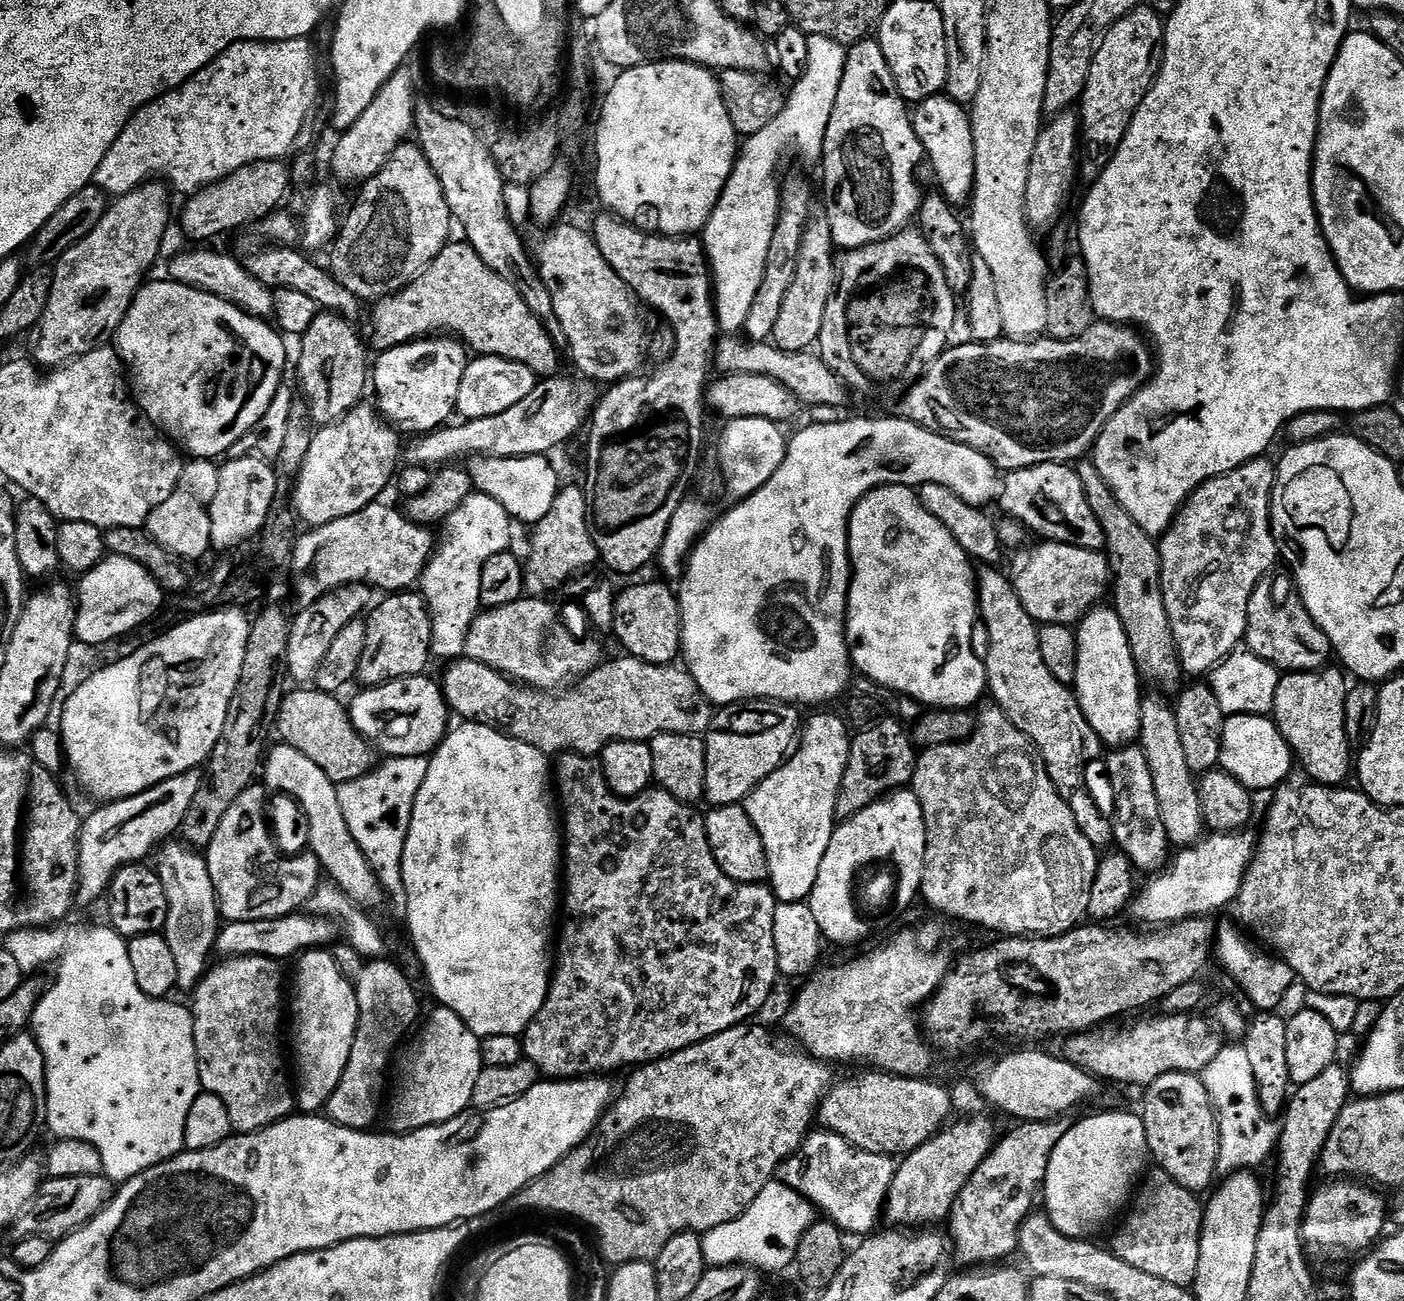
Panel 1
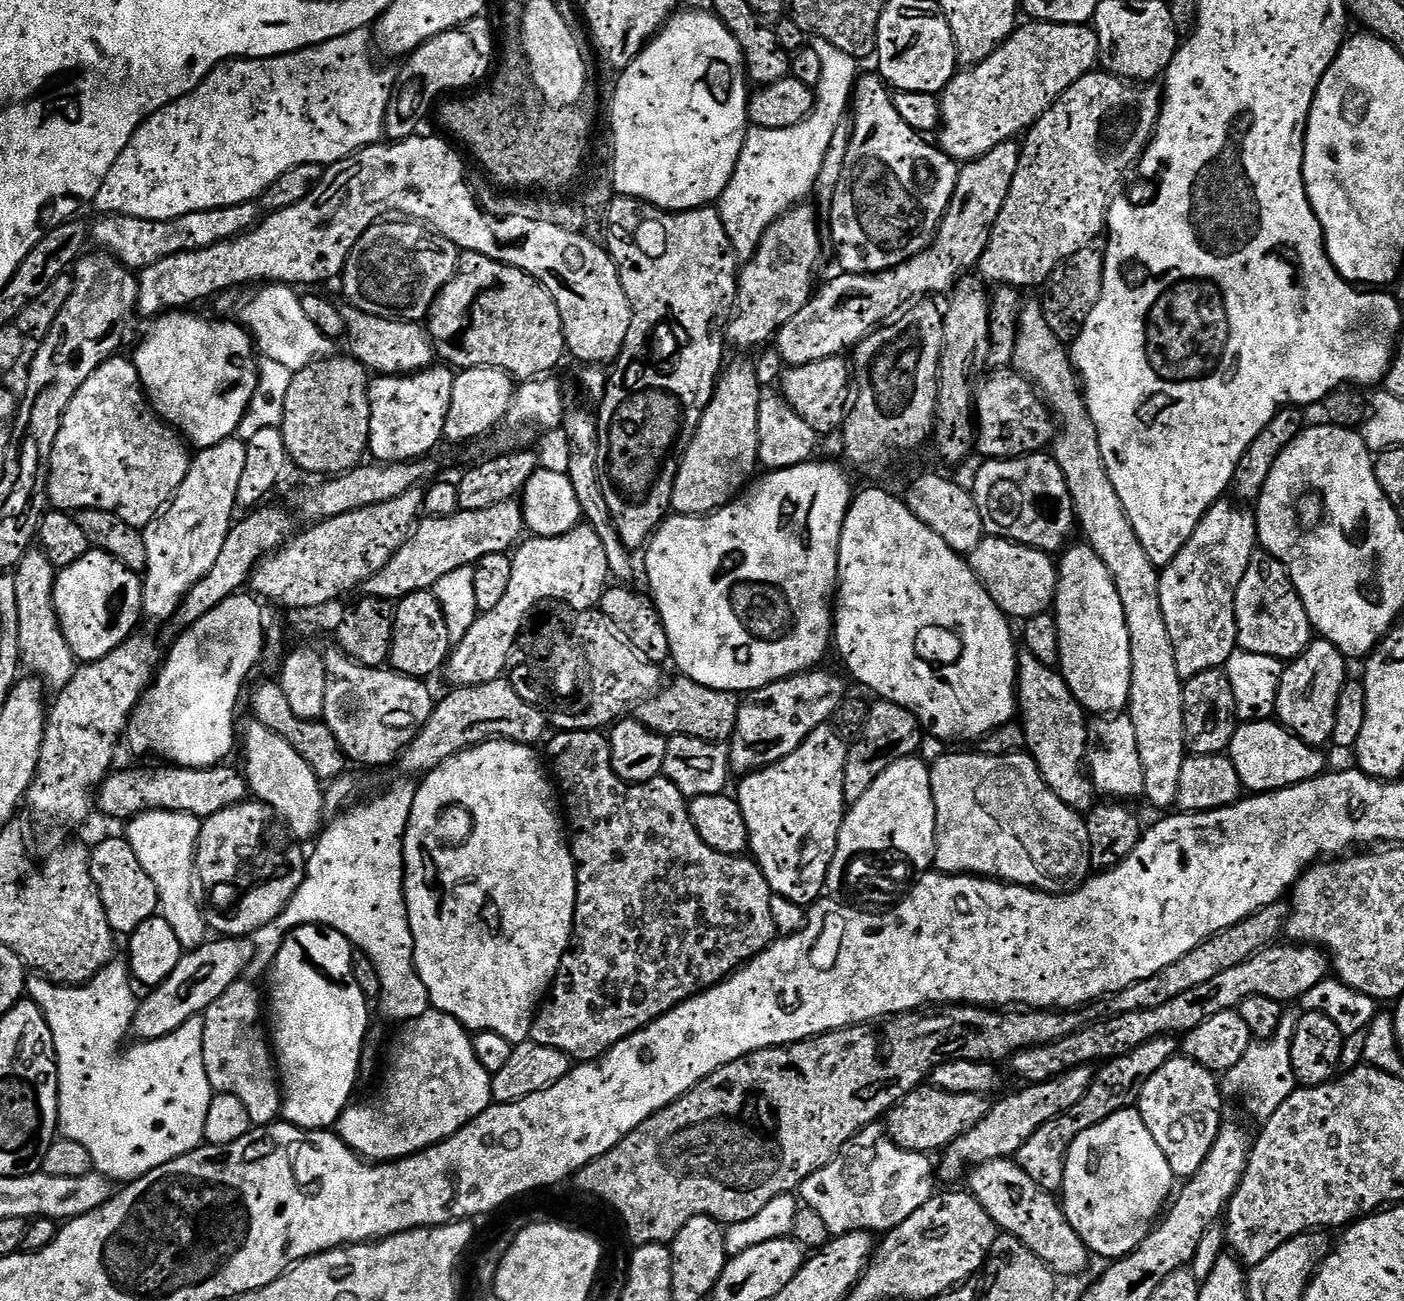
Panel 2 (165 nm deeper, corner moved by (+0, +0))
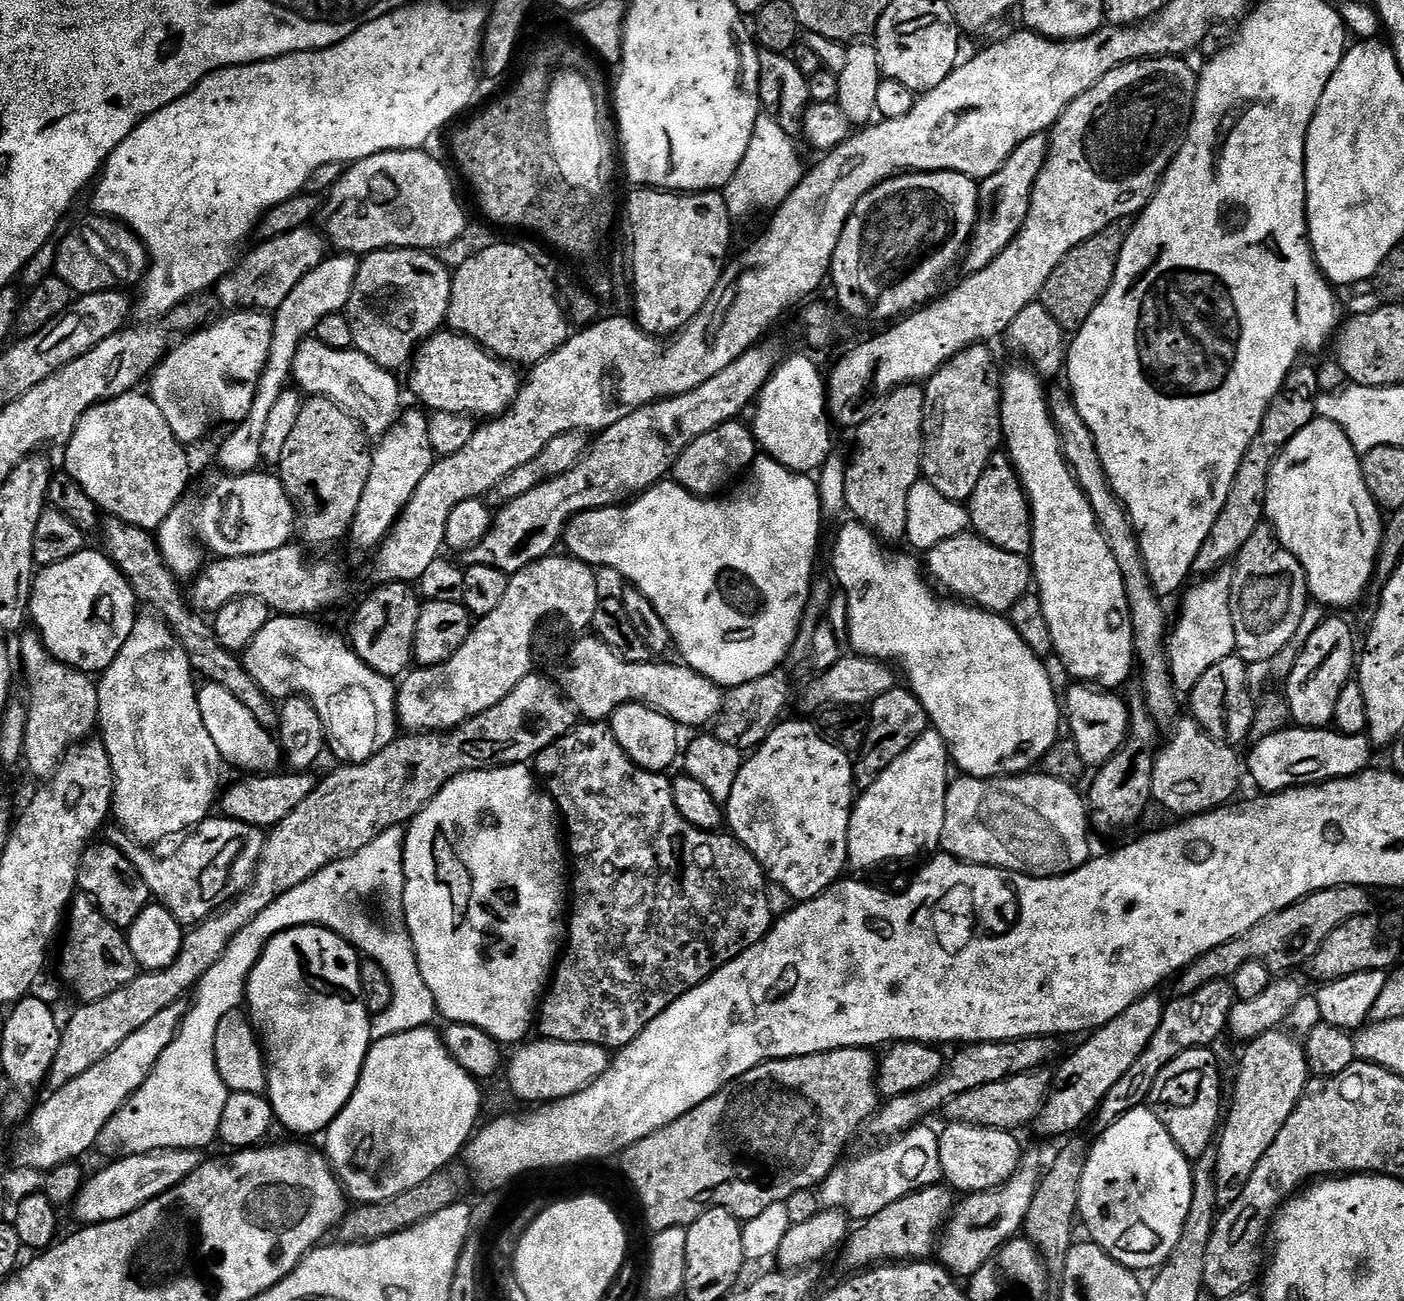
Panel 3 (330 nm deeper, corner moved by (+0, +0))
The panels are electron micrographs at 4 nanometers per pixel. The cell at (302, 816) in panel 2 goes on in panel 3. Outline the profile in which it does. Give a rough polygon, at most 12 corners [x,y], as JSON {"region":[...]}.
{"region":[[211,682],[196,697],[221,761],[272,774],[282,749],[271,731]]}

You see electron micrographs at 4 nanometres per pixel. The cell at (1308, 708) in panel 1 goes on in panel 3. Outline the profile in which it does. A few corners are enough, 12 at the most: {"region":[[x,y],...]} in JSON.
{"region":[[1324,619],[1286,675],[1291,723],[1328,728],[1354,676],[1351,623]]}

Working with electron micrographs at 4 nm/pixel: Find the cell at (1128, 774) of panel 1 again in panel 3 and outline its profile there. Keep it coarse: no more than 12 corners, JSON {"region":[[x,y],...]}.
{"region":[[1083,682],[1063,697],[1066,728],[1087,766],[1128,737],[1129,705]]}

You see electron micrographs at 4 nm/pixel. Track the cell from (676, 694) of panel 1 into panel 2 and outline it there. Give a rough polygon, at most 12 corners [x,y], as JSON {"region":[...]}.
{"region":[[687,678],[635,719],[665,738],[731,741],[741,697]]}

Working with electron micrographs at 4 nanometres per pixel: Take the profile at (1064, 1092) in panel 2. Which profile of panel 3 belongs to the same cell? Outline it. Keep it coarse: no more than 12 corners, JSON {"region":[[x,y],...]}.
{"region":[[1140,997],[1050,1080],[1034,1121],[1071,1137],[1142,1058],[1165,1003]]}

